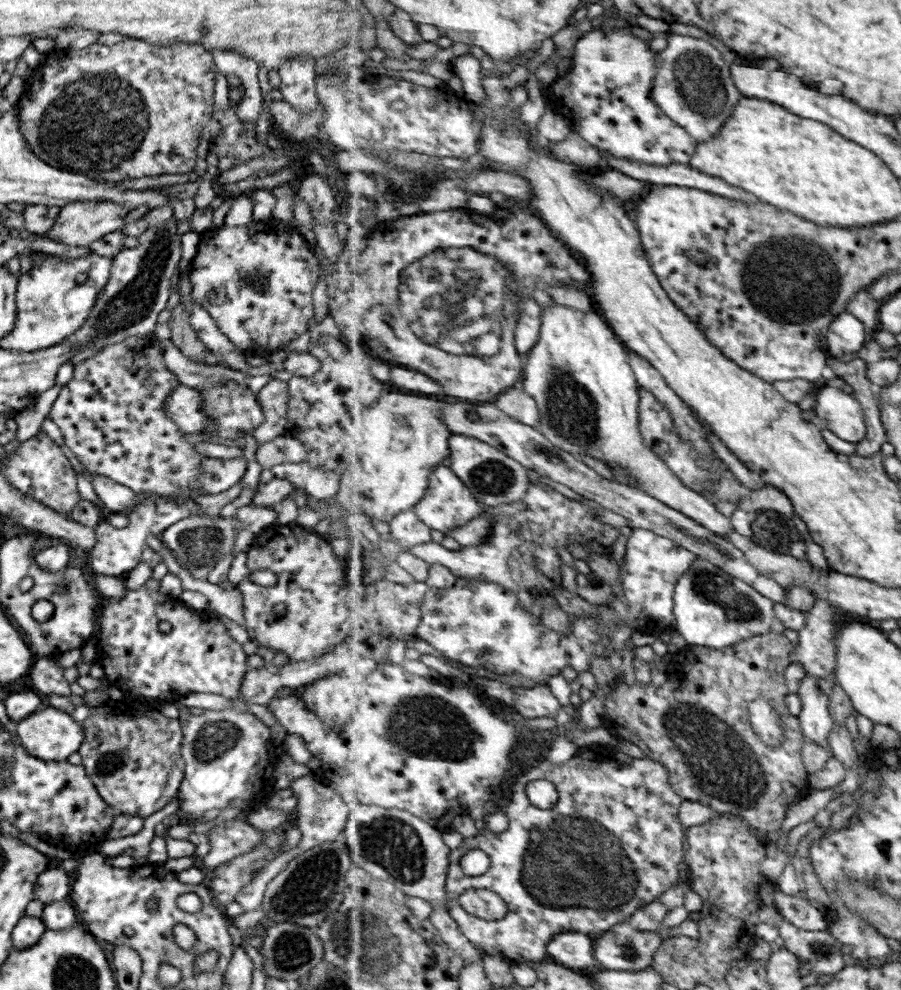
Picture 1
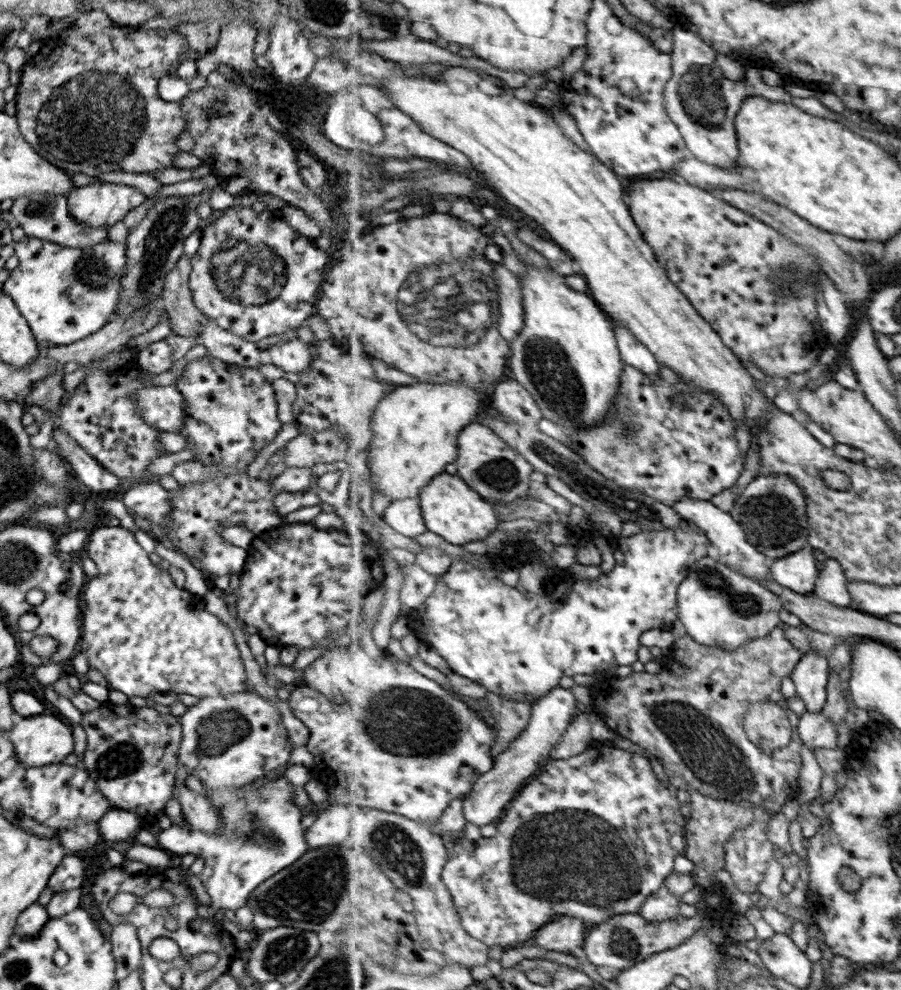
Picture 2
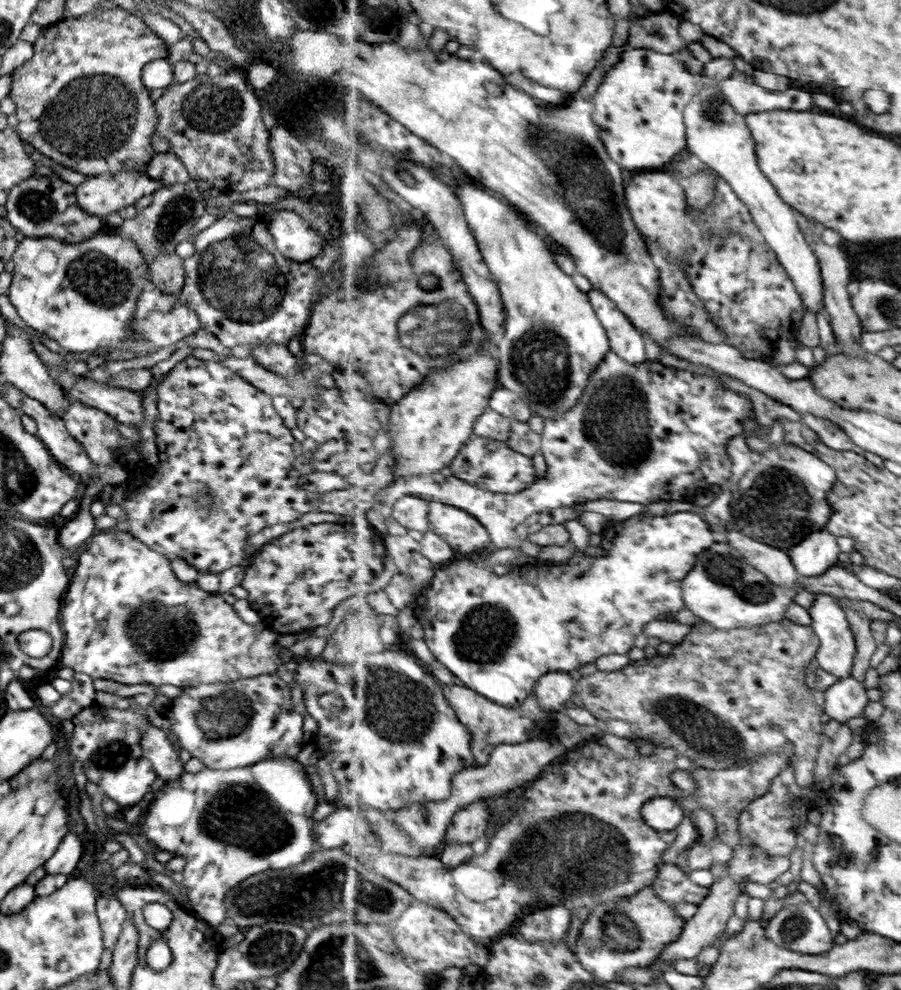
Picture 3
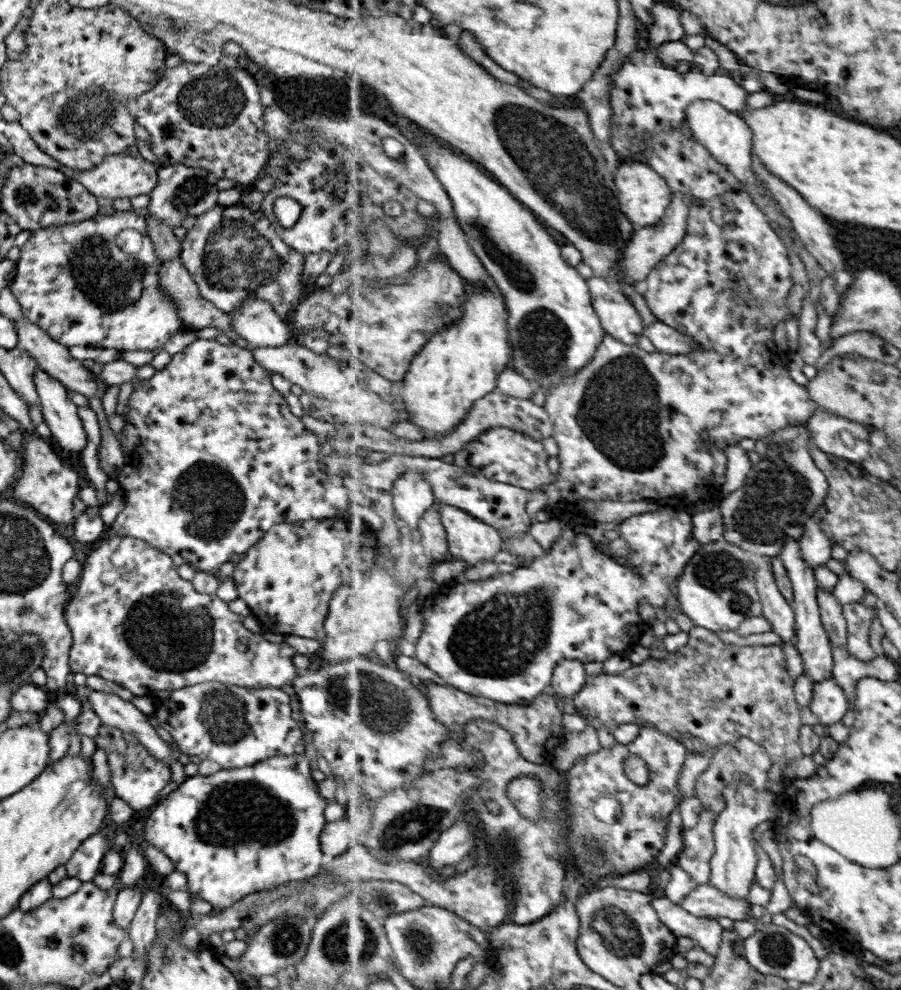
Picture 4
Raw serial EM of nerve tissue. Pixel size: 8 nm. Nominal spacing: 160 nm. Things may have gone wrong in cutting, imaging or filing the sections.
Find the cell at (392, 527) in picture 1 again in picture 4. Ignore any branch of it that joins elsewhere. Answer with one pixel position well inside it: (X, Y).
(413, 495)

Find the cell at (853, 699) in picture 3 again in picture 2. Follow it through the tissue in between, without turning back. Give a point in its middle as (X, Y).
(816, 731)

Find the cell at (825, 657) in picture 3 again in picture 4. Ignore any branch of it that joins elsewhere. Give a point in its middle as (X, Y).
(813, 642)

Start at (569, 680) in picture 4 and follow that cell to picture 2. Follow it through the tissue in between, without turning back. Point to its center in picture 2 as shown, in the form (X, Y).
(551, 717)

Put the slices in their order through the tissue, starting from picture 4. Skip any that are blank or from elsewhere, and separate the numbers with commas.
4, 3, 2, 1

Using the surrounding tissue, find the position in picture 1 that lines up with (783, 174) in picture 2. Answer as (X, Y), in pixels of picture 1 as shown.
(783, 174)

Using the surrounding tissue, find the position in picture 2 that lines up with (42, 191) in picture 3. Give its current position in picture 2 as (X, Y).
(42, 189)

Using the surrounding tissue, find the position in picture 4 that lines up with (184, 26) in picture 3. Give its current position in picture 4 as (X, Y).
(186, 24)

